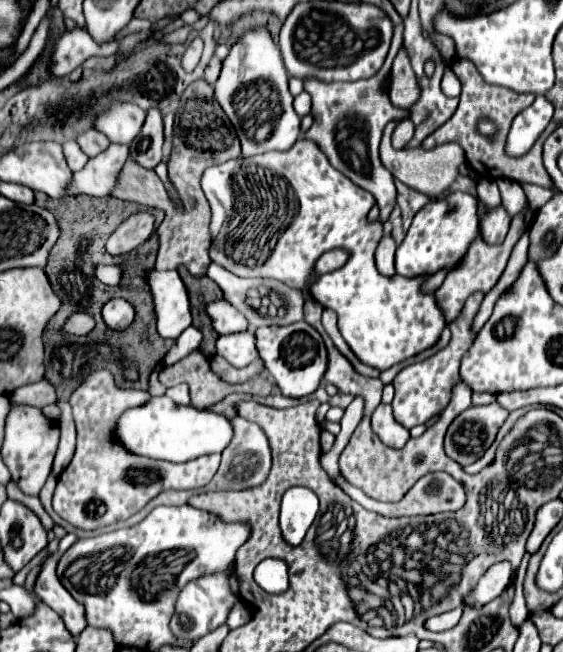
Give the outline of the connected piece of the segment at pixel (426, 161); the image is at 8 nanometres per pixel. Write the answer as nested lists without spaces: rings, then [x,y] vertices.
[[[396,120],[388,122],[386,128],[384,128],[384,136],[382,136],[382,144],[380,144],[380,158],[382,158],[382,164],[390,170],[390,174],[394,178],[398,178],[400,182],[408,184],[410,188],[430,196],[430,198],[436,198],[437,194],[440,196],[448,190],[448,186],[456,180],[458,176],[458,168],[460,164],[466,162],[466,157],[462,146],[457,142],[450,142],[440,144],[431,150],[425,150],[422,147],[417,148],[402,148],[402,150],[394,150],[392,144],[390,144],[390,138],[392,138],[392,132],[396,128]]]

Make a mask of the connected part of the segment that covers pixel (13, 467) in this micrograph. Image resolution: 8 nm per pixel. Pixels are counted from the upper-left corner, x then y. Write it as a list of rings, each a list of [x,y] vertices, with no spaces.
[[[12,404],[10,416],[6,418],[5,436],[1,449],[4,464],[8,466],[12,480],[24,494],[38,496],[46,478],[50,476],[52,462],[58,450],[60,428],[54,420],[46,418],[38,408]]]

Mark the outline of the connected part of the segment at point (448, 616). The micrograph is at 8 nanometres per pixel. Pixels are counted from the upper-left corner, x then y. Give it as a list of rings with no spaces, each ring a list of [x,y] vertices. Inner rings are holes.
[[[464,606],[454,608],[454,610],[450,610],[450,612],[444,612],[444,614],[440,614],[440,616],[434,616],[434,618],[430,618],[430,620],[426,622],[426,628],[428,628],[430,632],[450,630],[450,628],[454,628],[454,626],[458,624],[458,620],[462,618],[462,612],[464,612]]]

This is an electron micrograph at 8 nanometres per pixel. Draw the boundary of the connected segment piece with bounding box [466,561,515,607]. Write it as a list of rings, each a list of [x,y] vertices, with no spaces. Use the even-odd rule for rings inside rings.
[[[507,561],[491,566],[466,598],[466,604],[481,607],[498,597],[512,582],[514,569]]]

